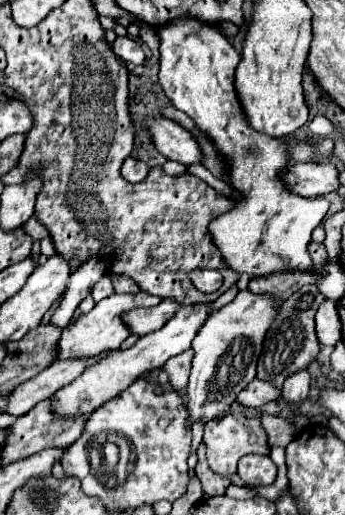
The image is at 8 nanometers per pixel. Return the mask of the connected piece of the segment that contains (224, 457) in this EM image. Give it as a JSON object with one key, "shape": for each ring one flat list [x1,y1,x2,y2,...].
{"shape":[[230,411,218,419,212,419,204,425,204,443,208,447,206,457,212,467,212,471,220,473,222,477,230,477,236,473,236,463,240,457,248,454,269,455,268,437,266,431,260,425,258,417,246,417,240,411]]}

